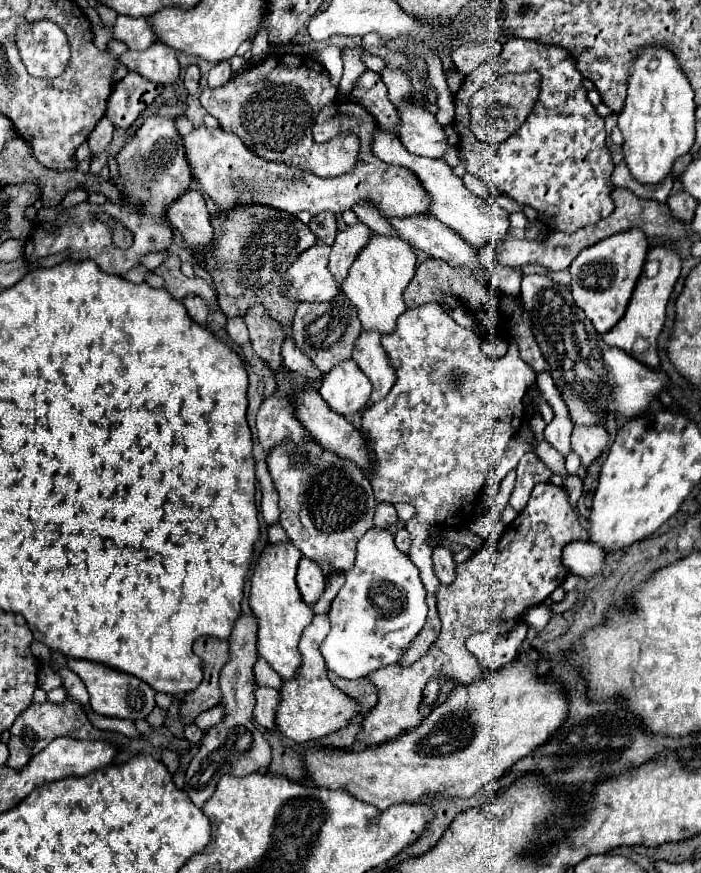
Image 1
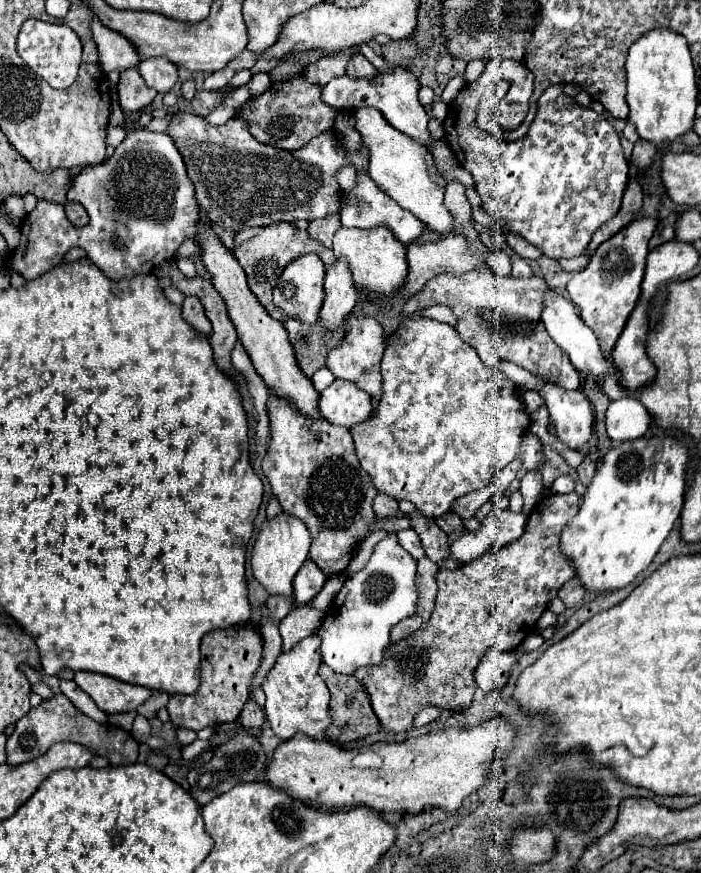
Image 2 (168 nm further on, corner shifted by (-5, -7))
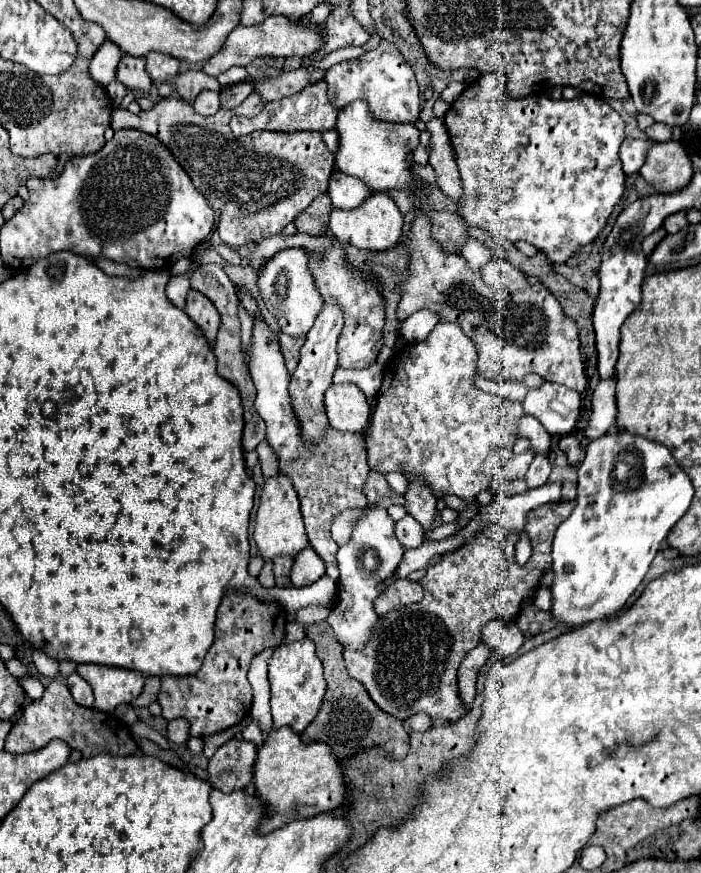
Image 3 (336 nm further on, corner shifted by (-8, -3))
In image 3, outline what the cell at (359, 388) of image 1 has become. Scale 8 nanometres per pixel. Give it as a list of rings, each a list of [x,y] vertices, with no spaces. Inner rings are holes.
[[[353,383],[331,385],[325,391],[325,409],[333,429],[339,431],[363,431],[369,423],[371,407],[361,389]]]

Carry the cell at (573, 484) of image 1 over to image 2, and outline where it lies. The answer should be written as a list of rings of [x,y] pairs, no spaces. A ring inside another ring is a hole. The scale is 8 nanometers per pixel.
[[[558,477],[552,483],[552,493],[556,493],[556,495],[566,495],[570,491],[574,491],[574,481],[570,477]]]

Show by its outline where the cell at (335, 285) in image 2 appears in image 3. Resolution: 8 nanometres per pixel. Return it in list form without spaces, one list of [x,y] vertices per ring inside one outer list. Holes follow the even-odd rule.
[[[325,303],[321,313],[315,319],[315,325],[307,333],[305,345],[301,347],[301,361],[295,369],[295,373],[291,375],[289,393],[293,399],[293,409],[297,413],[297,419],[301,421],[301,431],[309,443],[317,443],[329,425],[327,415],[325,415],[325,407],[323,407],[323,393],[329,389],[331,375],[337,367],[335,345],[337,345],[337,337],[341,333],[341,327],[343,327],[341,307],[337,303]]]

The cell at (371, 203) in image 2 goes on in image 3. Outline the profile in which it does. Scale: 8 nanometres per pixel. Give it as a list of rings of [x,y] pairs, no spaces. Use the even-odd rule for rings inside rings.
[[[335,171],[329,179],[329,197],[335,205],[335,209],[355,209],[373,195],[373,189],[369,189],[363,181],[357,181],[357,177],[347,177],[341,171]]]

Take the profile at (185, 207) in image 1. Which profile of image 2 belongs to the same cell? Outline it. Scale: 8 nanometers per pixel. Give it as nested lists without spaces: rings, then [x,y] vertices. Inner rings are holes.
[[[200,223],[198,235],[194,239],[200,243],[200,247],[202,247],[200,257],[212,275],[212,283],[214,283],[216,291],[222,295],[222,299],[228,307],[228,315],[238,331],[238,341],[248,351],[256,371],[262,375],[268,389],[272,389],[280,397],[290,399],[292,405],[296,405],[300,413],[304,413],[308,417],[320,417],[320,413],[318,413],[318,395],[320,393],[312,389],[312,381],[298,369],[298,363],[294,361],[294,353],[290,349],[290,341],[286,341],[286,331],[282,329],[282,323],[272,319],[268,315],[268,311],[258,303],[254,293],[248,289],[244,269],[240,267],[236,257],[220,243],[220,239],[214,235],[210,225]]]

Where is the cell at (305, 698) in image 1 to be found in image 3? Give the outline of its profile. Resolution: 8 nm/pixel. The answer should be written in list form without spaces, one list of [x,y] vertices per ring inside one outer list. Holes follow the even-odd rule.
[[[303,639],[291,645],[281,645],[269,659],[269,683],[271,683],[271,715],[273,729],[289,725],[293,731],[301,733],[317,715],[327,683],[323,677],[323,665],[315,655],[315,645],[311,639]]]

